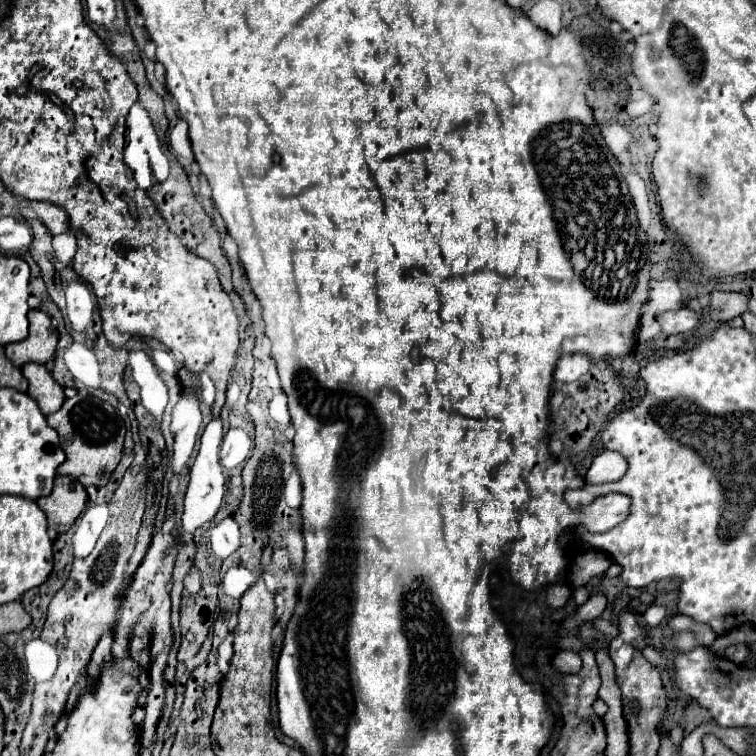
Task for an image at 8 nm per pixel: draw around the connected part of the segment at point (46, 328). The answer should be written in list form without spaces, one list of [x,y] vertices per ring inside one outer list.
[[[31,309],[29,317],[29,335],[19,343],[5,345],[7,359],[21,367],[25,363],[47,363],[55,355],[55,347],[59,341],[57,331],[51,327],[51,319],[47,313],[39,309]]]

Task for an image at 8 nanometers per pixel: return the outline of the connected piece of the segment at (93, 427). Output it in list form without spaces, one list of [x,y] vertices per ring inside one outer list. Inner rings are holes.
[[[85,397],[81,401],[77,399],[65,399],[59,411],[47,415],[47,423],[59,433],[61,445],[65,449],[65,463],[57,469],[59,475],[75,477],[81,485],[89,487],[103,487],[115,467],[119,465],[121,451],[123,451],[123,437],[125,437],[125,425],[119,419],[115,407],[111,407],[107,401],[101,401],[99,397]]]

